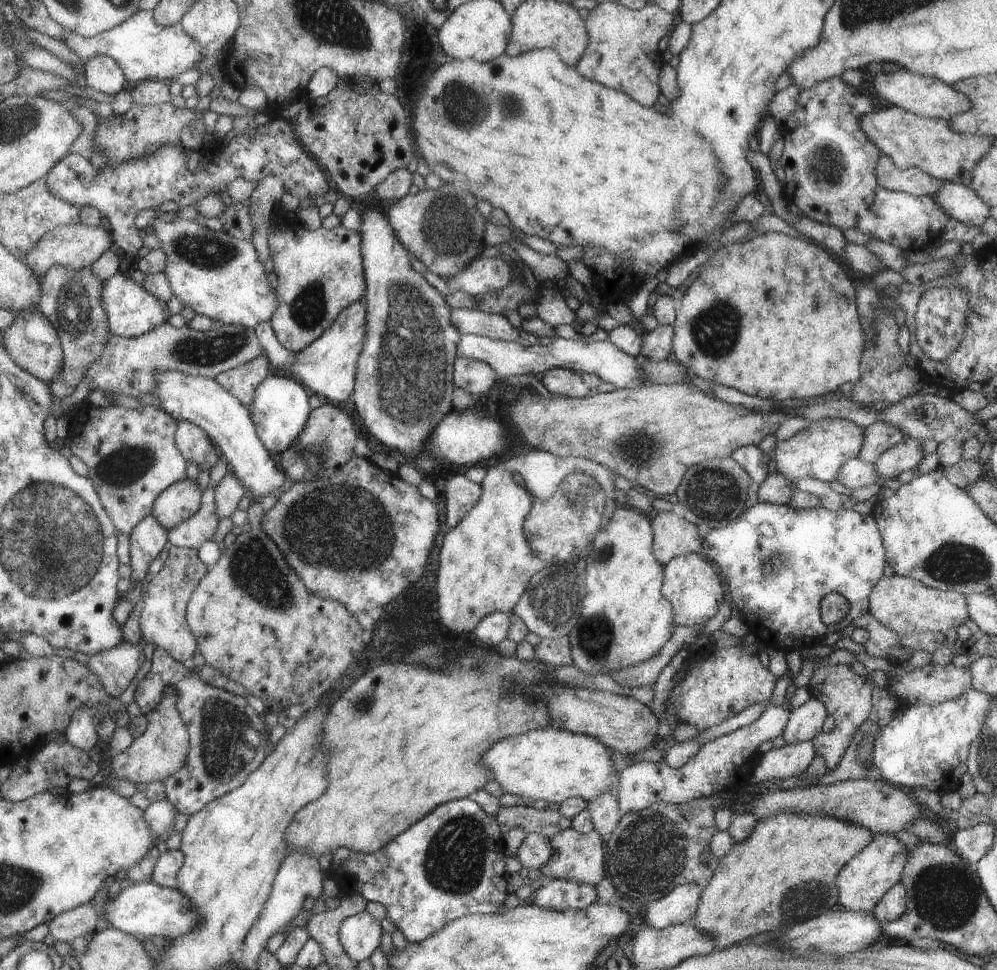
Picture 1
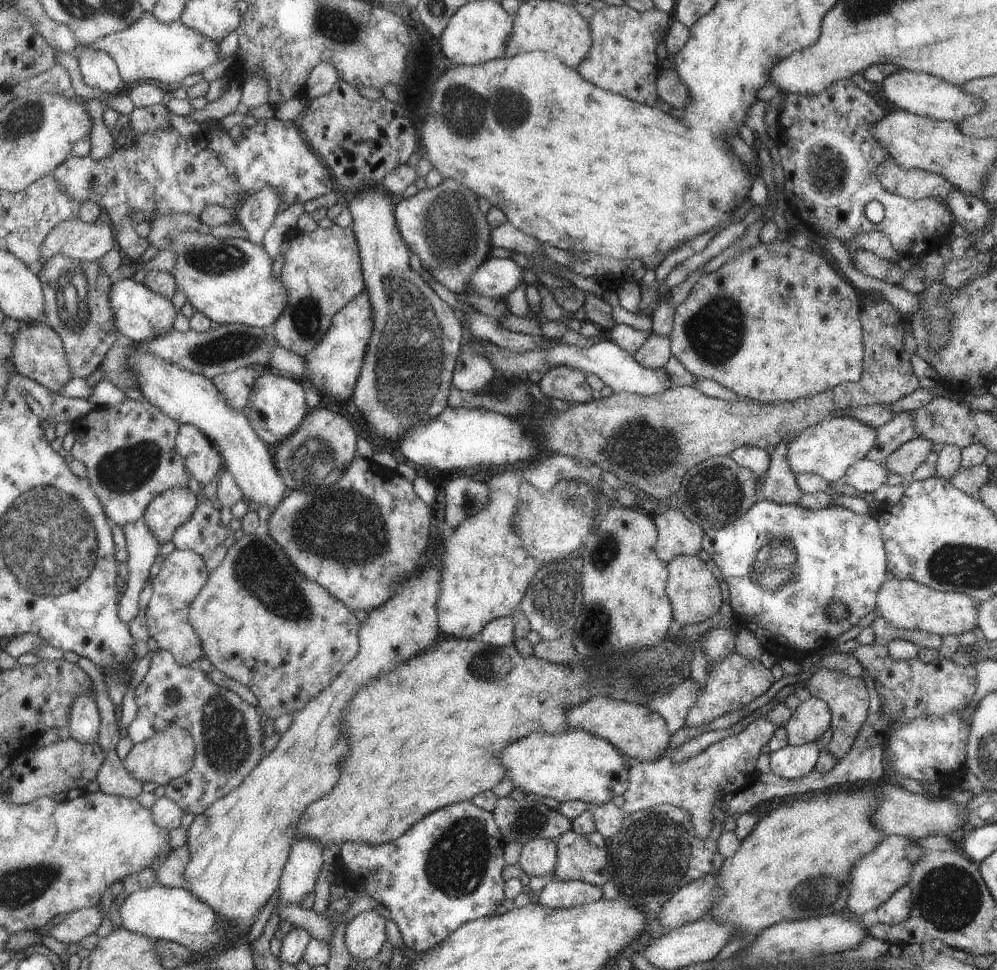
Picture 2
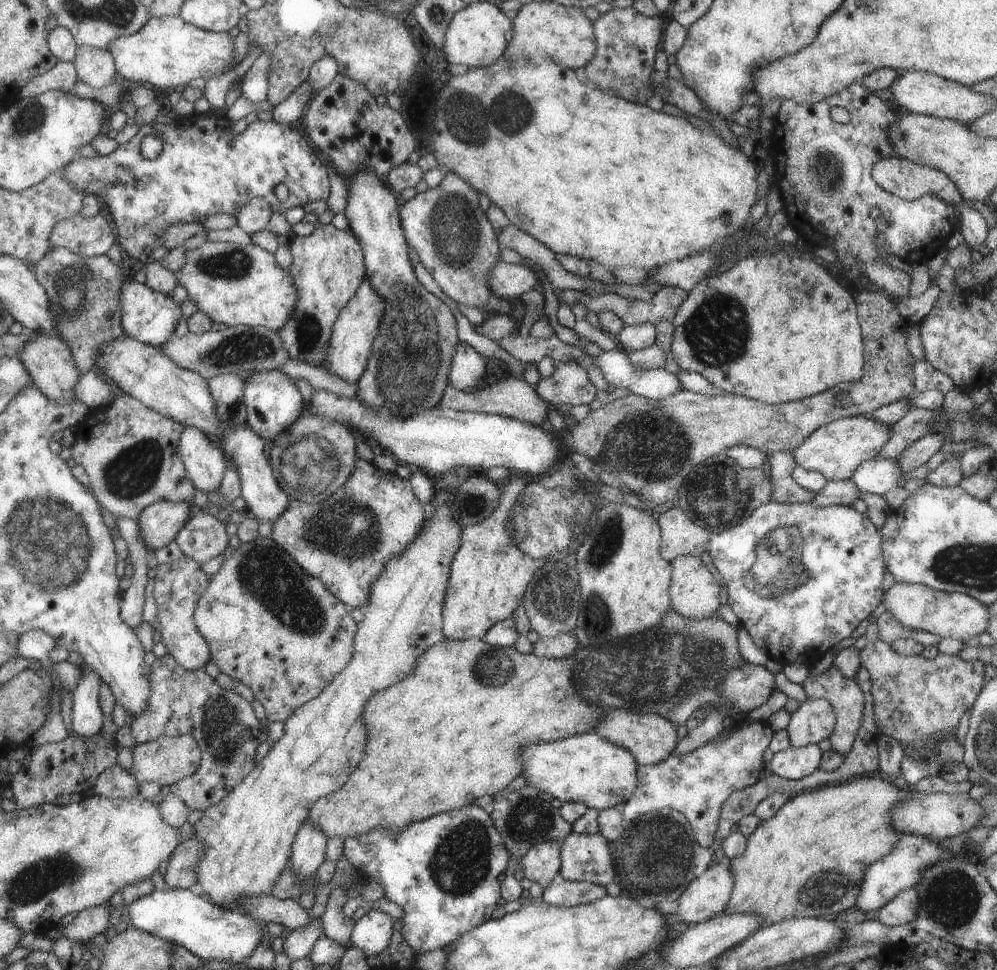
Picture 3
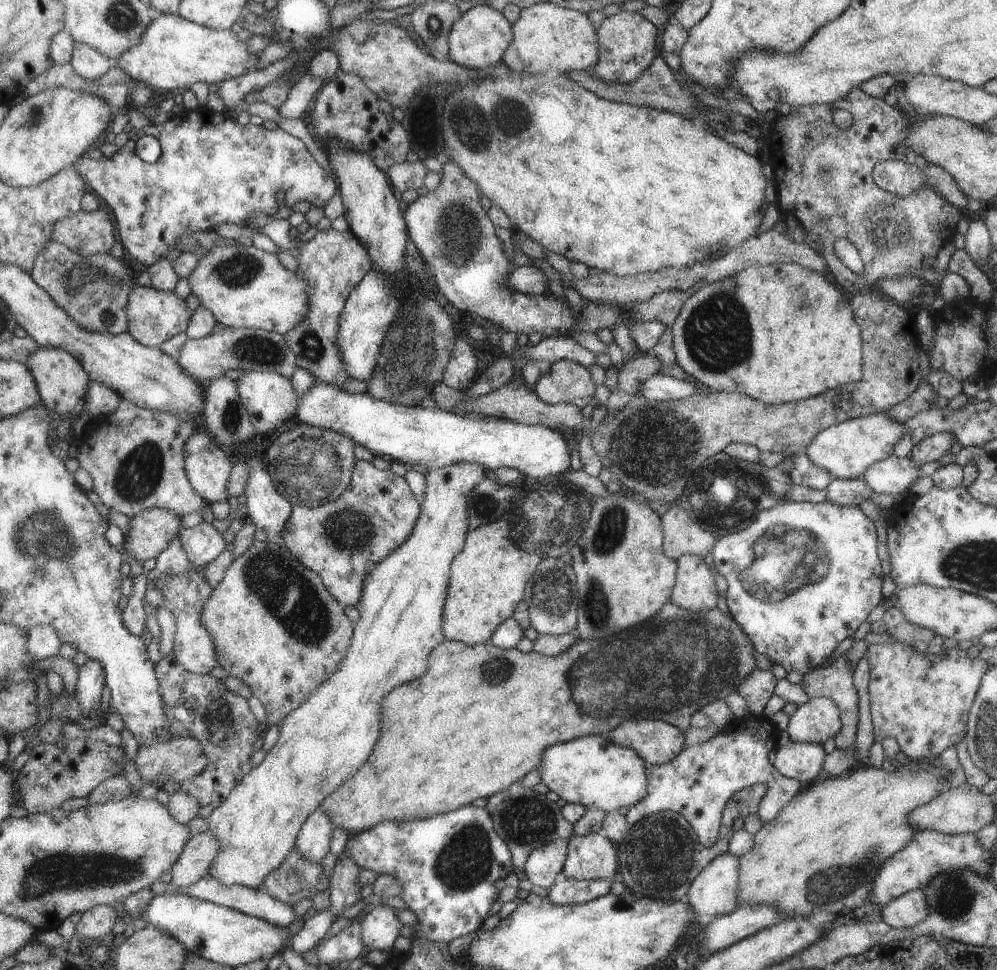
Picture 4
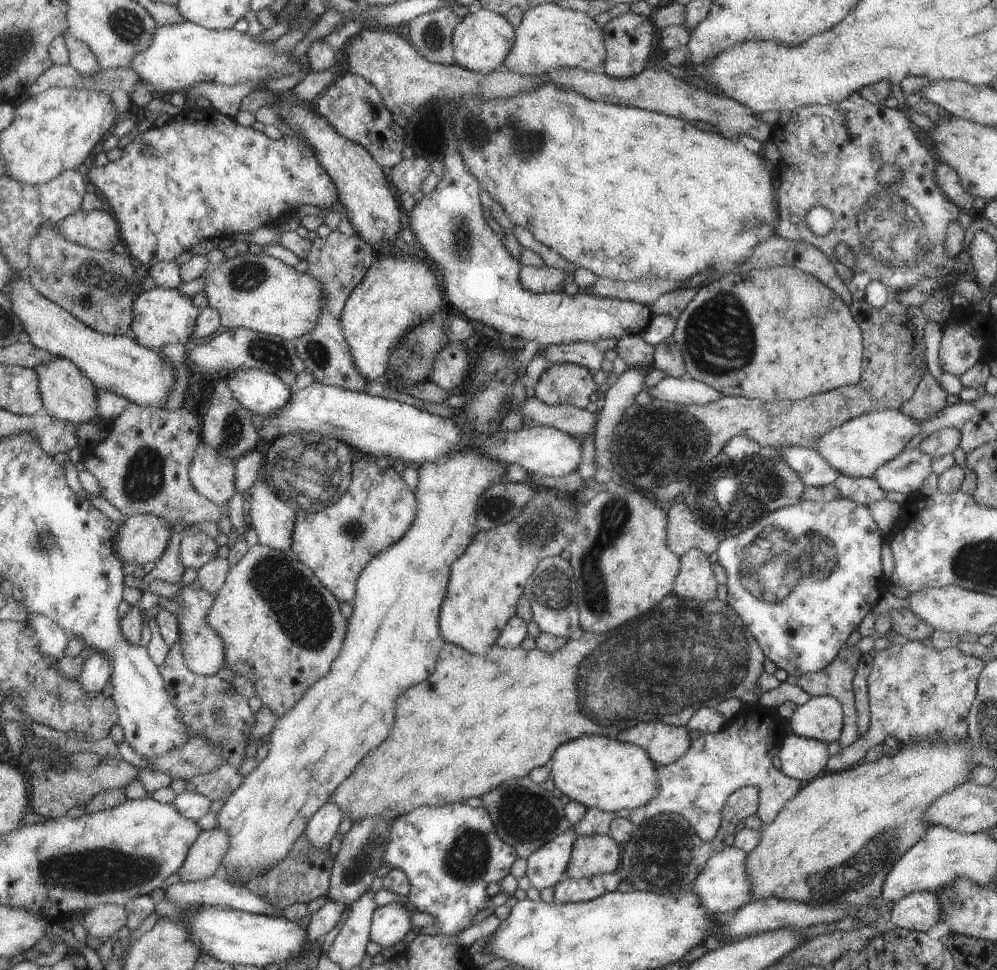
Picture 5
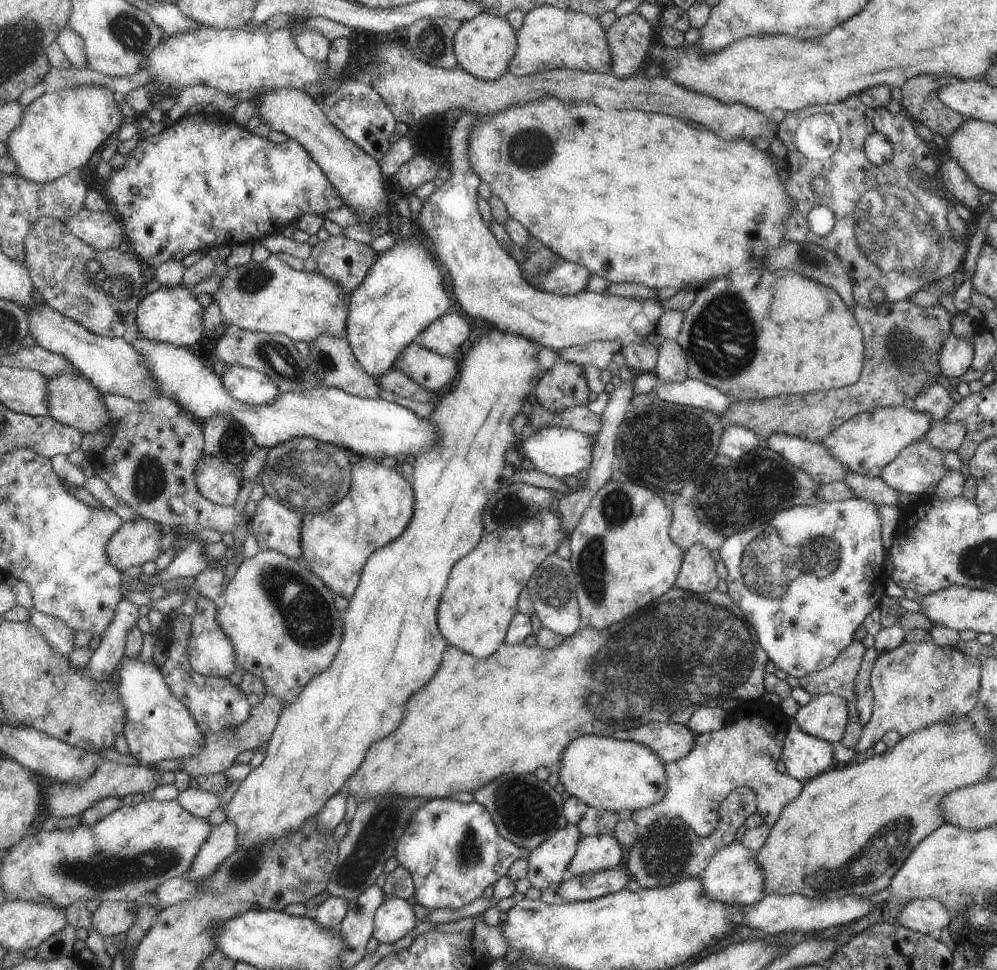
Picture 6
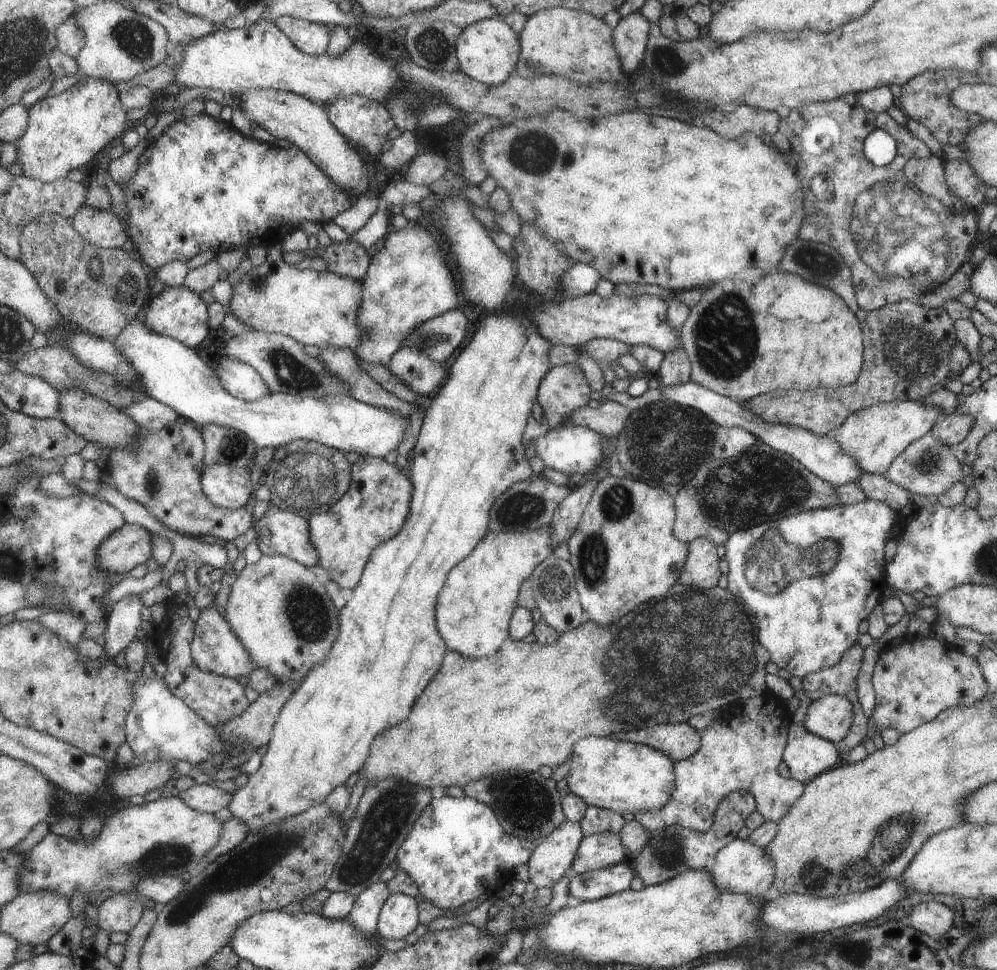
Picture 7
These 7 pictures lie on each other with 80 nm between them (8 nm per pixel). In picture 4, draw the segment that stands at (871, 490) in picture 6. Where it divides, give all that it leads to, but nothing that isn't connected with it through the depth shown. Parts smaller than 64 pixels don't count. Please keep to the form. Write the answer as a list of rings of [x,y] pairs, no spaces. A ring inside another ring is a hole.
[[[861,477],[855,479],[834,479],[825,488],[825,502],[839,506],[859,505],[867,502],[872,492]]]

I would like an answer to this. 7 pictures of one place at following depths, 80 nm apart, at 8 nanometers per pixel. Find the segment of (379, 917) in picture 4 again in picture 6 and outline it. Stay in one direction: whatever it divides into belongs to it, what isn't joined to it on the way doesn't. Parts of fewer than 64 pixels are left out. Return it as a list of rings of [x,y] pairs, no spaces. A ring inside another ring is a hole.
[[[401,897],[385,899],[374,914],[372,936],[378,943],[387,944],[399,940],[415,926],[415,916],[411,904]]]

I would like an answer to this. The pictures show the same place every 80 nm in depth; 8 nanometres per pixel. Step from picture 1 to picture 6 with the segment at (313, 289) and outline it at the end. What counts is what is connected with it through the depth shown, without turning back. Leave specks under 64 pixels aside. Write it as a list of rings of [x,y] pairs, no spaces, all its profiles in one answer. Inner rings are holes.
[[[343,235],[318,241],[311,250],[311,258],[317,263],[313,271],[338,283],[345,295],[362,284],[376,257],[369,245]],[[321,335],[309,344],[308,370],[312,376],[318,378],[321,385],[335,387],[350,395],[357,395],[361,398],[379,399],[381,390],[377,380],[367,374],[364,368],[354,357],[349,343],[345,338],[333,335]]]

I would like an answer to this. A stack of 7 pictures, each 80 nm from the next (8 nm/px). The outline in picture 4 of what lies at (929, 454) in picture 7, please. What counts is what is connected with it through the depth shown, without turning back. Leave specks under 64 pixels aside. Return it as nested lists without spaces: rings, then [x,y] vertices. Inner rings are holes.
[[[890,456],[883,461],[867,466],[861,480],[872,493],[895,495],[908,491],[908,486],[917,477],[920,464],[911,458]]]

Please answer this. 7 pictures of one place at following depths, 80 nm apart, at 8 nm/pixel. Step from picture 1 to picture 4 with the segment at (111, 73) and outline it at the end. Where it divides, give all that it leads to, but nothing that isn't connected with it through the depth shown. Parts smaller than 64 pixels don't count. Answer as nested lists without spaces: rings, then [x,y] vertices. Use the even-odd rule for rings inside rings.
[[[81,42],[75,44],[71,64],[83,79],[91,83],[107,76],[111,68],[119,66],[118,60],[109,58],[93,46]]]

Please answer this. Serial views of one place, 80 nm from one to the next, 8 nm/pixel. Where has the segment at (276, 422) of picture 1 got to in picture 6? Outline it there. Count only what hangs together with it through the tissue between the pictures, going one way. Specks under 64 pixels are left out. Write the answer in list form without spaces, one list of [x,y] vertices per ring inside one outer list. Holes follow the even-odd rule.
[[[241,365],[225,366],[224,385],[239,400],[252,405],[266,405],[279,398],[277,384],[257,369]]]

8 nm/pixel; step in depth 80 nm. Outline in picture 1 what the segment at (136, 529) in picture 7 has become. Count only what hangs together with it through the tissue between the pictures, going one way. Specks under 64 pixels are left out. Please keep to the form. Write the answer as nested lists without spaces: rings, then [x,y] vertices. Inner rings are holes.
[[[185,478],[175,482],[175,485],[167,488],[157,498],[153,515],[159,518],[159,522],[167,528],[167,531],[172,530],[201,510],[202,491],[197,478],[194,480]]]

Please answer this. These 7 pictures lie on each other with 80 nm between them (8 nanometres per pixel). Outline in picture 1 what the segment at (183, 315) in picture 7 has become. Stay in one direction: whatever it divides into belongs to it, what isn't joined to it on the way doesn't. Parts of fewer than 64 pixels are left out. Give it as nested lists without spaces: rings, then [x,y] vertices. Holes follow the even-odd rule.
[[[120,271],[103,284],[103,302],[107,318],[109,318],[109,328],[112,335],[127,338],[136,338],[151,332],[155,326],[166,324],[171,318],[171,310],[167,308],[167,302],[156,298],[145,289],[142,283],[135,282],[133,278],[125,278]]]

